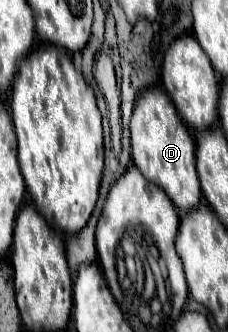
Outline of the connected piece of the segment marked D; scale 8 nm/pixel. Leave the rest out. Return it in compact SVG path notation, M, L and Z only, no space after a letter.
M147 89L135 101L131 115L131 155L147 181L161 187L177 209L189 211L201 201L195 171L195 143L163 89Z

